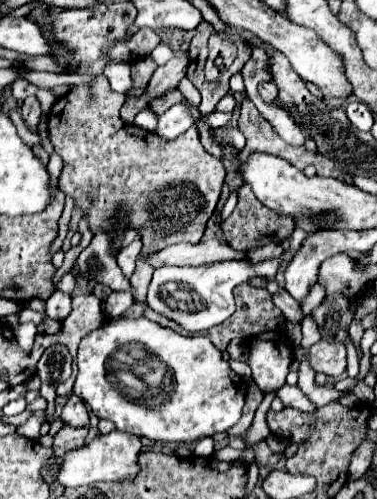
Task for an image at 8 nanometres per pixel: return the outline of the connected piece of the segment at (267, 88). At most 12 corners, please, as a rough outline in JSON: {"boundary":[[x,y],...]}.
{"boundary":[[263,81],[259,95],[265,103],[277,99],[275,83]]}

